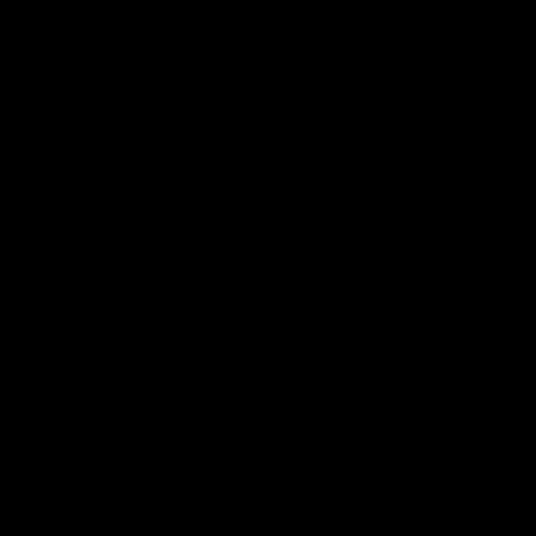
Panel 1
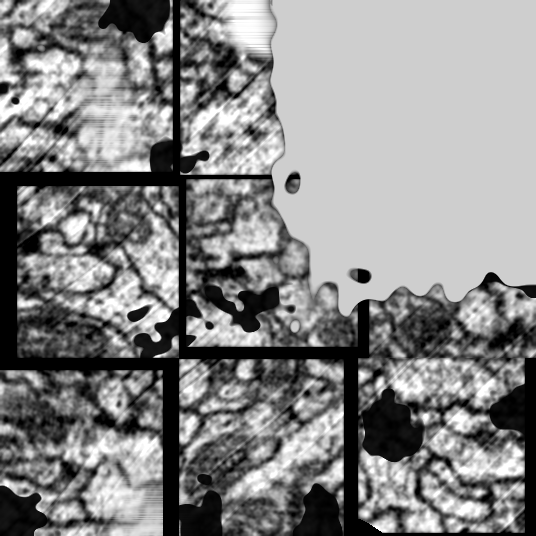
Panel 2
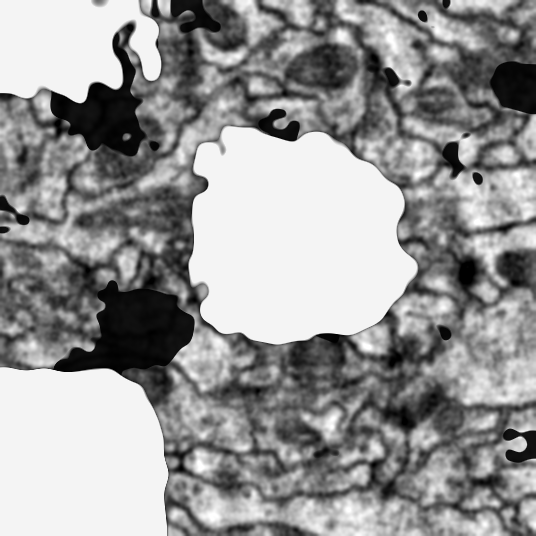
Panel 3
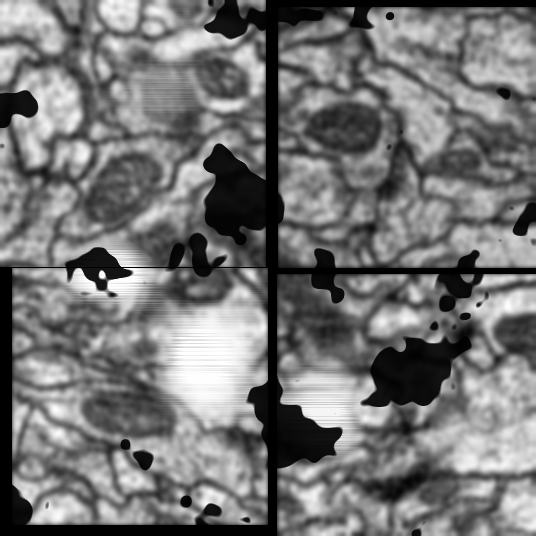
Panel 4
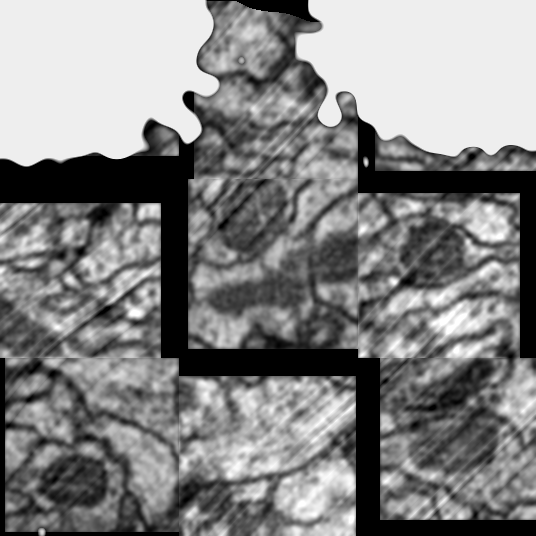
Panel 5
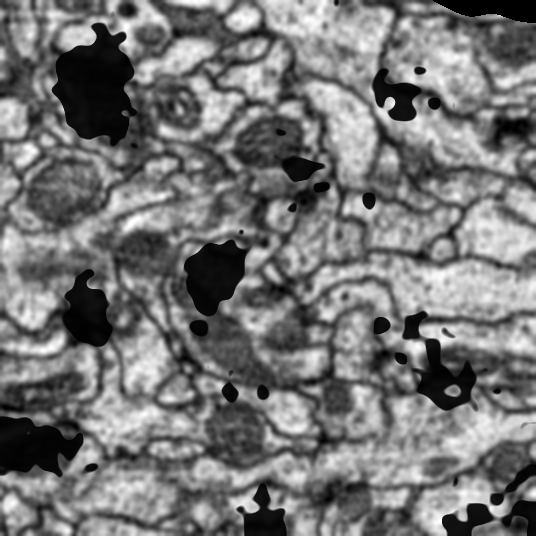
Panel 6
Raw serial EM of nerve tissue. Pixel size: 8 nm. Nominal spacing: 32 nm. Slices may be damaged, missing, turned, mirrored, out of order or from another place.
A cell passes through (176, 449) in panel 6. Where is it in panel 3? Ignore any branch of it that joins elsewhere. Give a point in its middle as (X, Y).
(268, 375)

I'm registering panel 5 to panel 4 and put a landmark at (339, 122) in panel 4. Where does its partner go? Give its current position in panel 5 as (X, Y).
(67, 476)

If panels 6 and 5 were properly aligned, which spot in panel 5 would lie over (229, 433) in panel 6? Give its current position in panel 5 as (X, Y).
(425, 254)

